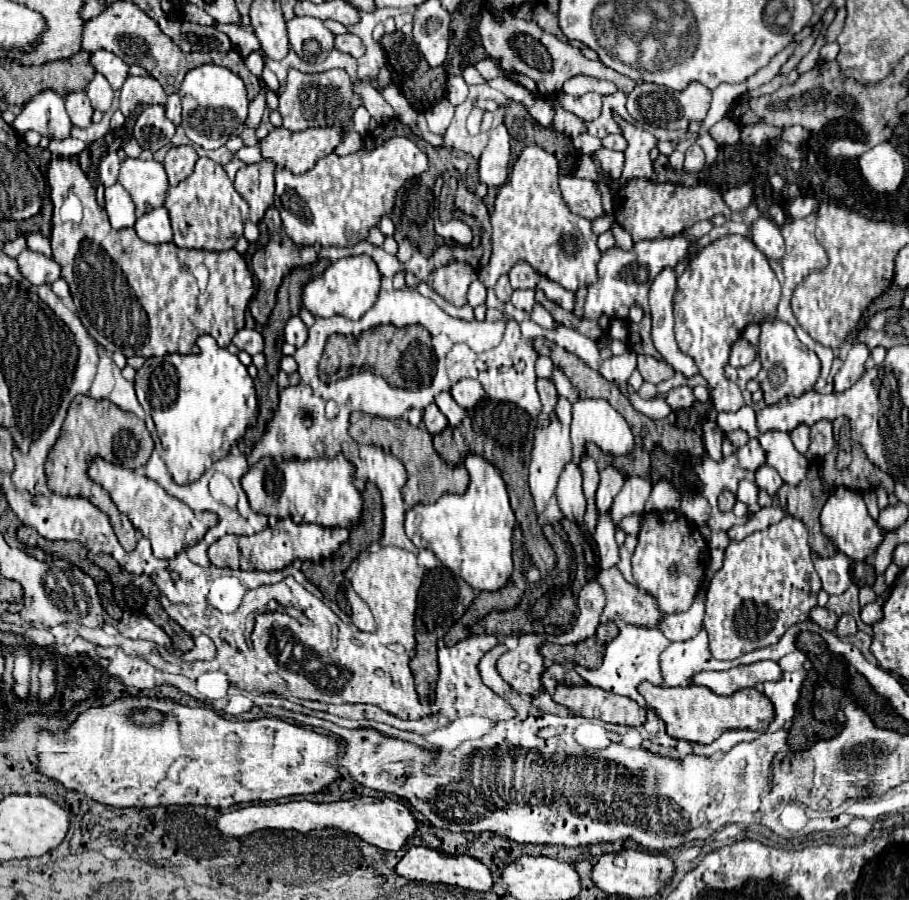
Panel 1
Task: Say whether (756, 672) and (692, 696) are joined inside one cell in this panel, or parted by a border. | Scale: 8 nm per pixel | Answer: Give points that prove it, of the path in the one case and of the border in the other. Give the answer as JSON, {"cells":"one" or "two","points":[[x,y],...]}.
{"cells":"two","points":[[690,684],[707,687],[707,689],[710,689],[713,693],[716,693],[720,696],[732,695],[733,693],[739,691],[739,689],[754,688]]}

